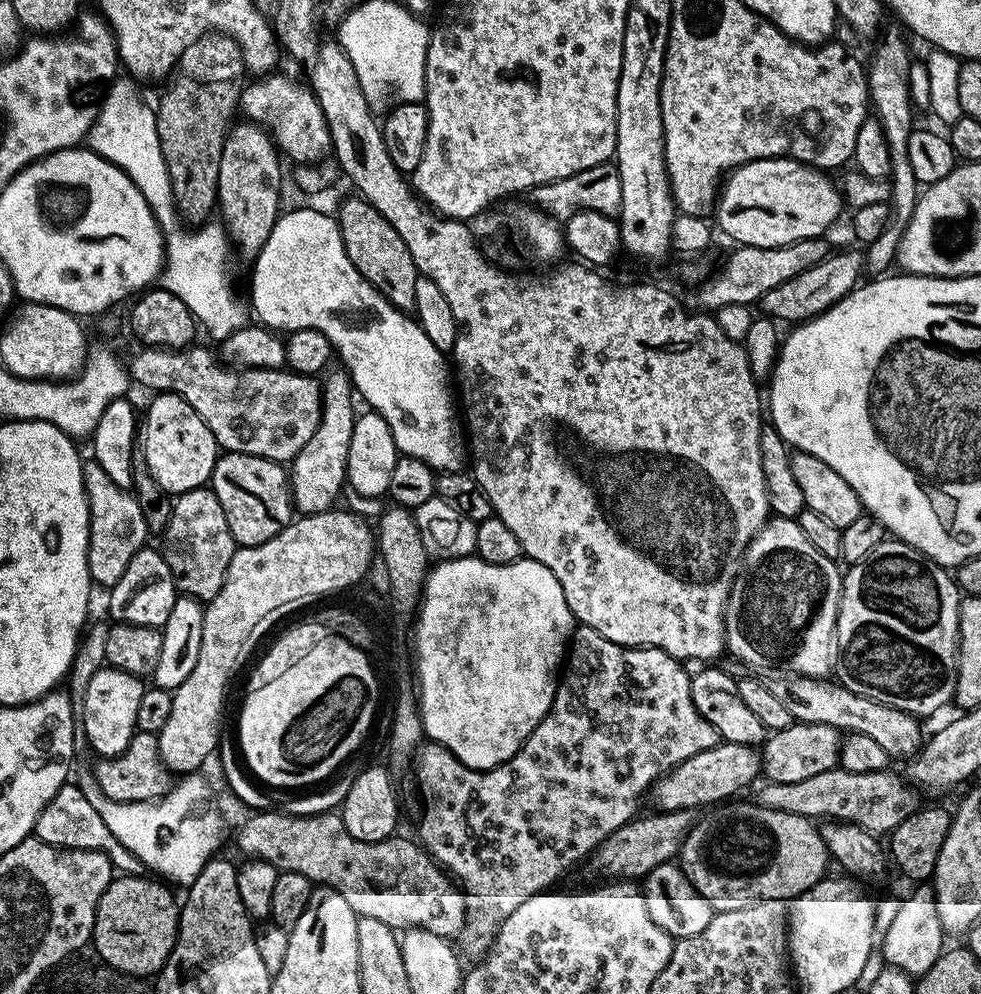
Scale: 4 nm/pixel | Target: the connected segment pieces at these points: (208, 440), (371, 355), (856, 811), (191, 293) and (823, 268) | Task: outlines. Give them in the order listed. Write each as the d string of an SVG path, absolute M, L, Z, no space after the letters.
M162 392L151 398L153 400L148 408L148 417L142 420L142 443L154 482L168 494L205 487L211 481L218 455L214 434L181 396Z
M296 208L290 212L285 211L277 217L274 229L270 232L270 237L263 244L262 250L253 261L252 282L250 284L250 298L252 306L257 314L256 317L261 325L271 328L276 332L297 332L298 329L316 329L326 334L327 340L330 341L333 351L336 353L337 359L342 360L343 369L352 379L353 389L369 403L367 404L373 411L377 412L386 419L387 425L390 426L391 436L394 438L397 451L401 455L422 458L427 465L435 468L438 472L458 472L461 471L466 464L468 458L468 446L463 435L456 434L458 426L460 427L457 415L454 416L454 396L450 394L450 390L446 384L450 380L450 366L445 356L436 346L434 342L427 338L426 332L422 330L419 323L415 319L396 308L385 298L382 293L373 286L373 284L364 278L357 267L350 262L349 256L346 254L345 244L342 242L339 221L316 208Z
M837 766L826 770L826 774L813 774L803 782L765 783L758 802L764 808L782 810L786 814L809 818L828 816L824 818L841 824L857 824L873 834L890 834L918 807L913 785L900 776L895 776L892 770L854 774Z
M116 78L111 81L106 95L102 100L95 124L92 125L90 133L91 151L97 152L99 156L127 172L129 178L138 186L142 198L150 206L154 218L160 227L160 233L164 236L164 267L161 268L158 277L159 287L165 288L170 294L182 298L186 302L186 310L195 318L197 325L204 328L213 336L216 342L226 339L234 330L244 327L246 317L244 308L236 301L236 292L232 289L232 276L228 273L228 248L230 252L230 241L223 223L205 222L199 226L185 226L182 217L176 211L176 203L172 197L172 187L168 177L168 167L162 158L162 146L158 142L158 130L156 129L156 114L153 105L143 104L136 88L131 84L133 81L120 80Z
M856 248L849 252L833 251L821 264L815 264L810 270L802 270L802 274L782 282L782 286L774 286L774 290L770 290L758 301L758 308L761 308L759 311L773 321L785 320L788 326L803 324L805 320L821 316L839 300L849 296L861 283L865 275L864 252Z

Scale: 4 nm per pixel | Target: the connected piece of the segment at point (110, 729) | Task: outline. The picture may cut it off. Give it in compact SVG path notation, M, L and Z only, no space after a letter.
M101 666L88 680L84 688L84 724L82 720L82 736L88 739L88 744L97 753L97 757L117 756L126 750L126 746L132 741L132 734L136 731L136 719L138 718L138 702L142 702L142 694L146 687L145 681L138 676L131 676L117 668Z

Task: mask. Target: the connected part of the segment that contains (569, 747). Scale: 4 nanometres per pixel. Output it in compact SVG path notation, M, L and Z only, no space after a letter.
M580 626L572 633L570 647L566 653L566 663L563 665L562 675L556 685L554 702L546 718L542 718L534 734L526 738L526 742L516 751L514 758L510 758L497 768L491 768L485 772L473 772L471 768L458 762L458 758L454 758L454 754L450 754L450 750L446 750L441 744L421 743L414 757L416 788L420 791L421 804L420 825L417 826L415 835L418 837L420 847L429 853L445 872L455 877L465 895L464 928L458 937L459 951L465 957L466 955L476 956L472 958L483 957L492 947L498 925L507 916L514 914L514 910L518 910L518 906L522 906L522 902L526 902L528 896L536 896L542 891L551 889L555 885L552 883L567 868L574 867L579 860L580 863L587 861L599 844L610 834L614 834L614 830L618 830L618 826L635 820L641 811L640 799L643 796L645 799L646 793L664 773L686 762L686 758L694 758L694 754L702 754L702 750L710 750L716 744L721 743L720 735L714 730L714 726L710 726L710 722L706 722L706 718L702 718L702 714L698 714L694 706L694 698L690 694L692 676L684 668L687 667L681 661L675 660L660 648L627 648L602 638L592 628Z

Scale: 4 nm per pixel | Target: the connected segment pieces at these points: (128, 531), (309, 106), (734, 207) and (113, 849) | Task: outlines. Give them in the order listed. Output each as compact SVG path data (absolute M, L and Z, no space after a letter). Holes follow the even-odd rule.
M93 458L85 459L83 465L84 489L88 499L88 569L93 585L100 587L101 584L104 590L110 590L118 582L118 578L122 578L126 566L130 566L130 558L134 558L134 554L145 547L147 540L144 539L149 539L150 533L135 495L129 489L118 486Z
M264 74L240 94L239 109L249 121L265 126L277 149L285 157L296 160L297 165L319 164L324 155L332 152L332 135L326 126L322 106L307 83L299 84L288 76ZM288 155L288 156L287 156Z
M773 158L770 160L752 160L743 164L741 168L734 168L727 173L722 187L718 192L718 199L714 205L716 220L720 228L736 240L737 245L749 244L750 246L786 246L806 238L815 236L823 237L824 231L840 216L842 197L839 187L834 183L833 177L825 174L819 168L812 168L801 160L787 158Z
M75 782L63 784L58 790L58 794L54 794L54 798L50 798L50 802L46 802L42 814L38 814L36 819L34 836L35 839L46 842L55 848L104 852L110 858L113 869L120 874L138 876L145 871L142 861L126 847L123 840L114 838L112 825L104 820L103 811L92 805L91 798Z

